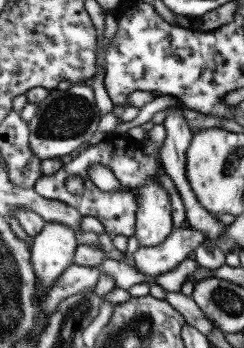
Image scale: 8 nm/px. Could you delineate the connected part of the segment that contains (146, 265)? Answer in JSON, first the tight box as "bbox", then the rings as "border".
{"bbox":[132,230,206,276],"border":[[[172,230],[172,234],[152,248],[138,248],[132,254],[132,262],[140,274],[160,276],[184,262],[190,252],[194,252],[202,242],[206,242],[204,232],[194,230]]]}

